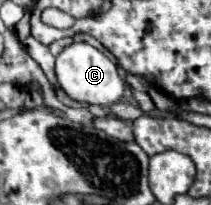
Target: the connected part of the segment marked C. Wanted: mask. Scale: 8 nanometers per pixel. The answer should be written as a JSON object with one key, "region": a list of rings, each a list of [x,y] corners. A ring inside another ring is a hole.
{"region":[[[80,42],[80,44],[70,44],[56,56],[56,76],[60,88],[72,98],[82,104],[98,104],[98,106],[112,106],[120,102],[126,82],[120,78],[116,64],[112,58],[108,58],[104,52],[96,50],[94,46]]]}

